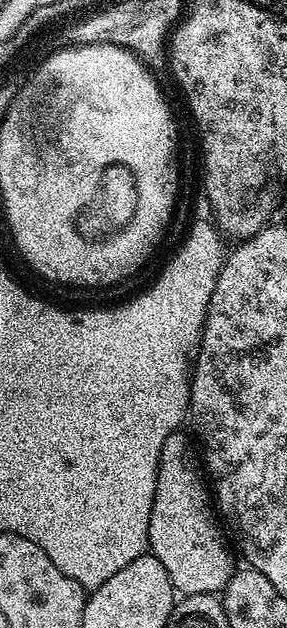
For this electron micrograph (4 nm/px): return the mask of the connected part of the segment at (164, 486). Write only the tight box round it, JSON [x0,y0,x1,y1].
[148,433,234,596]

